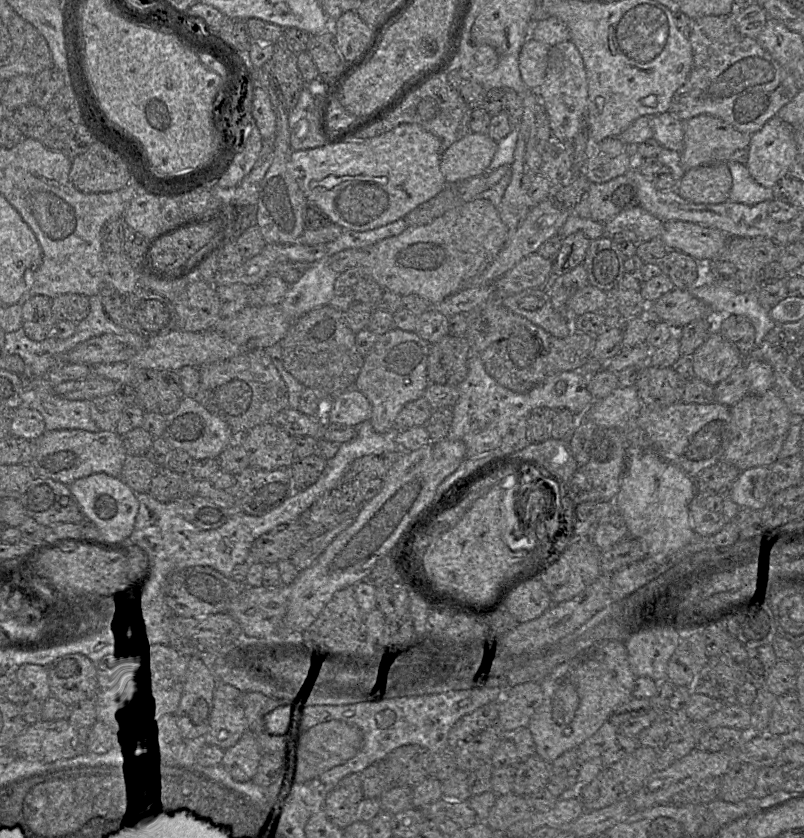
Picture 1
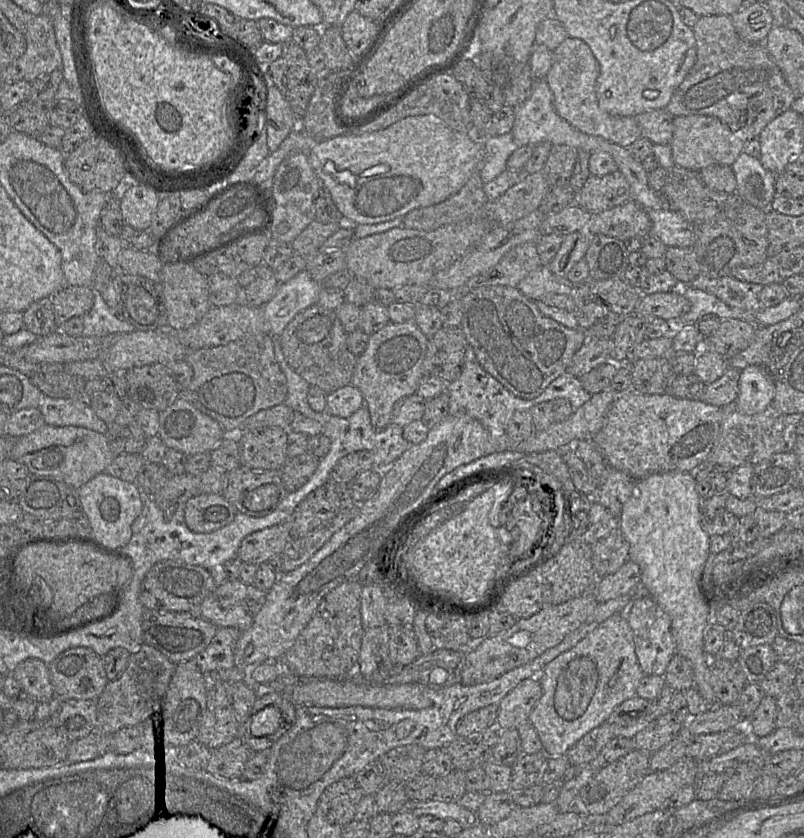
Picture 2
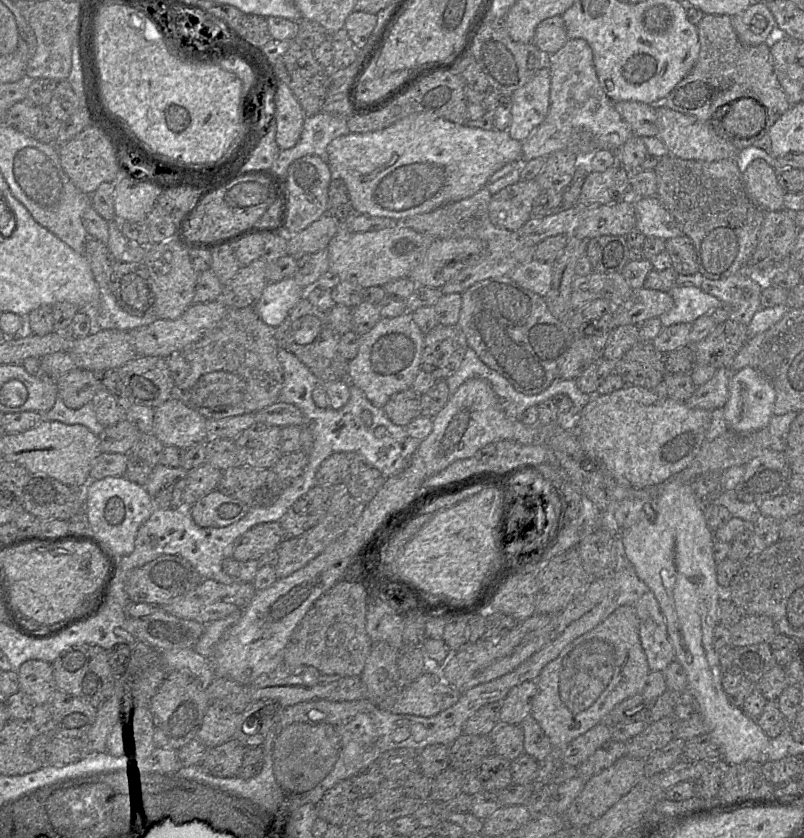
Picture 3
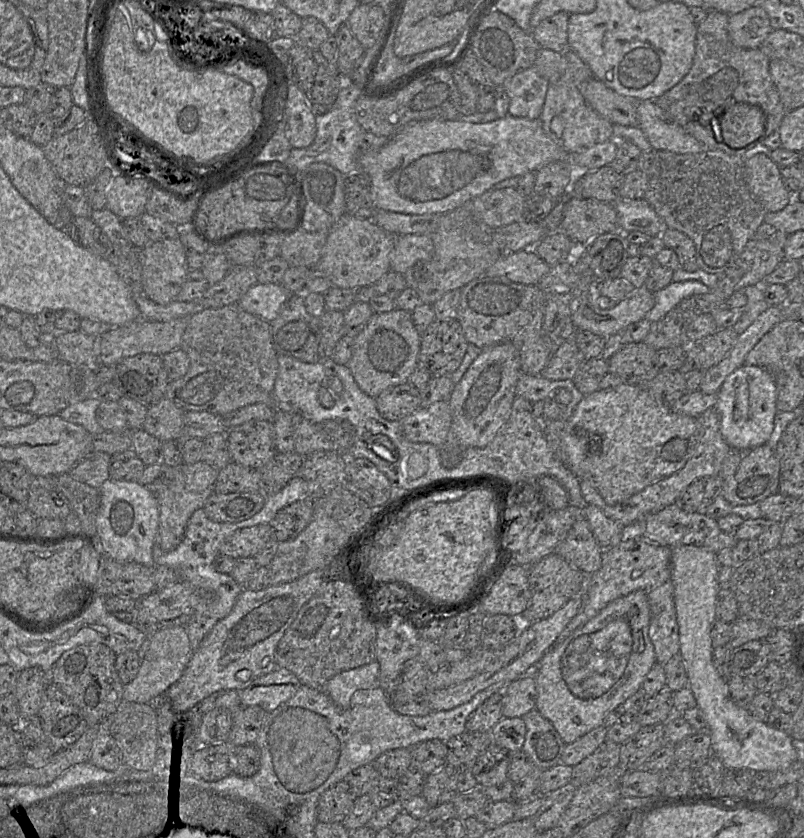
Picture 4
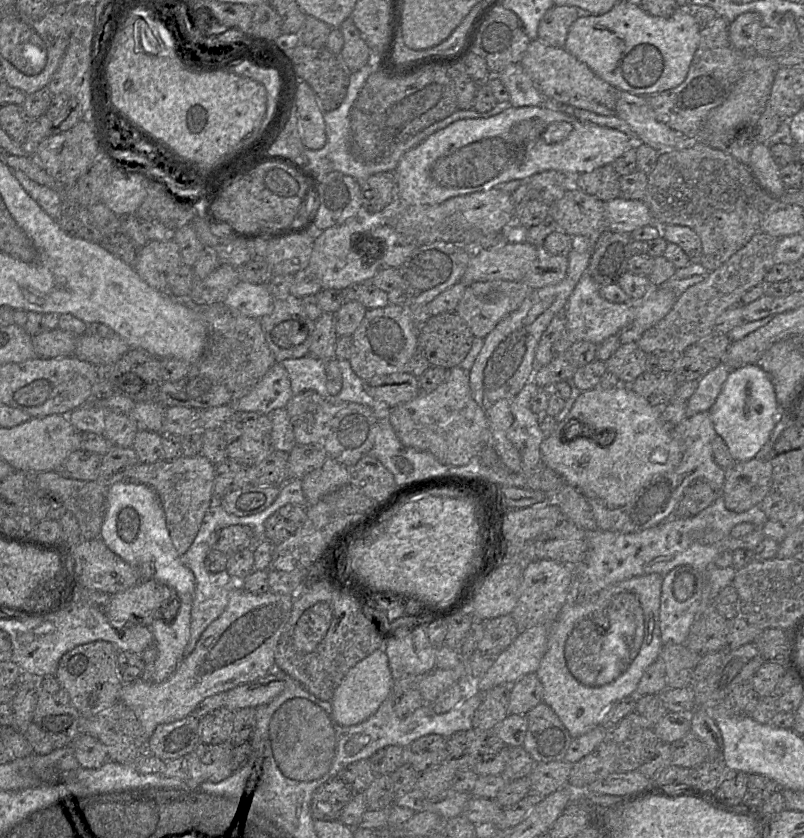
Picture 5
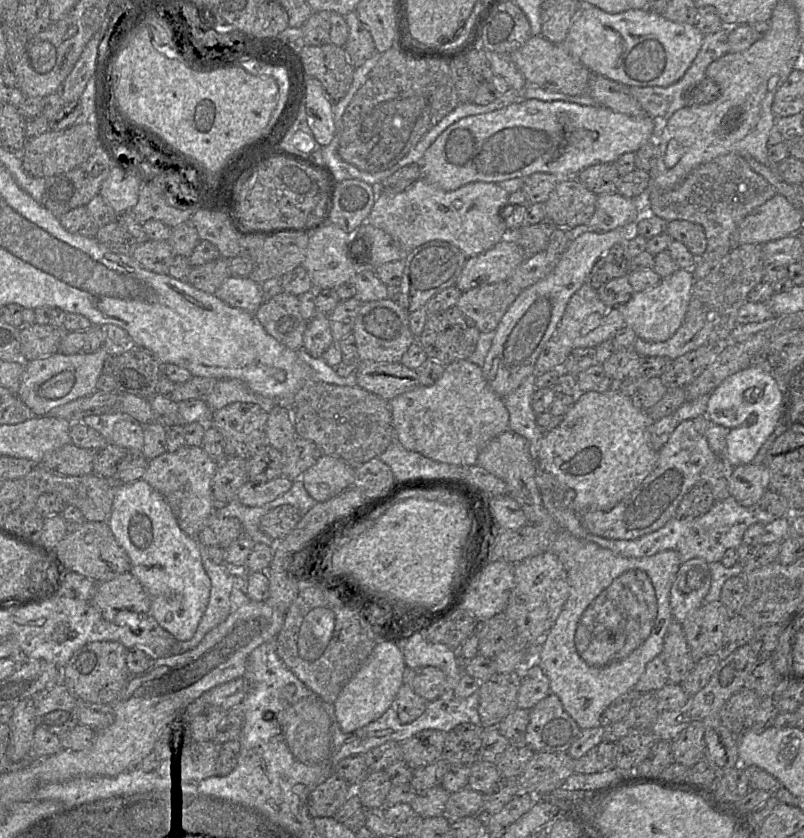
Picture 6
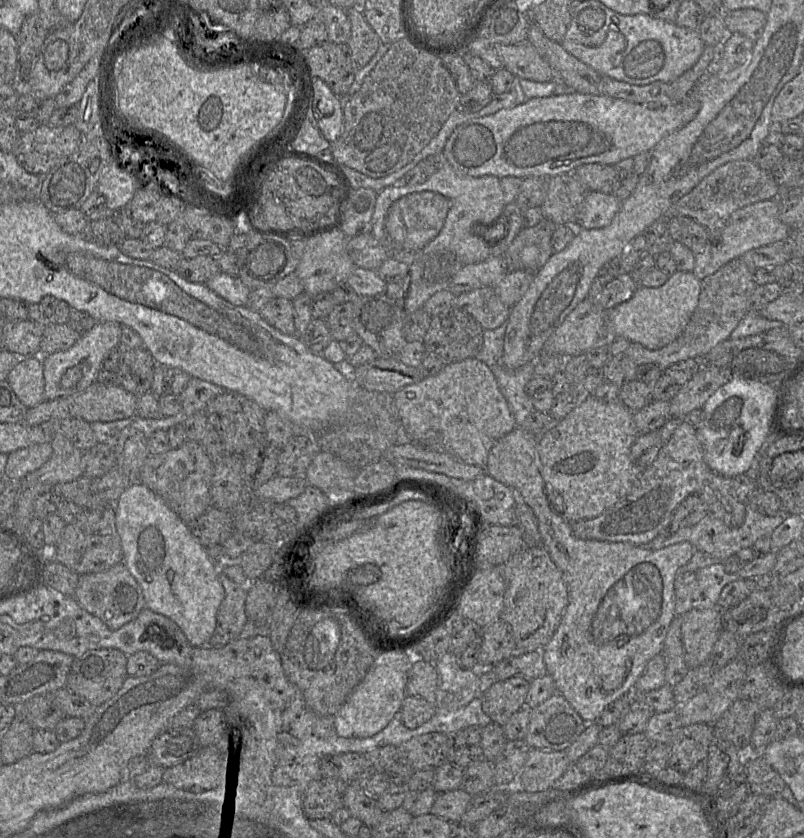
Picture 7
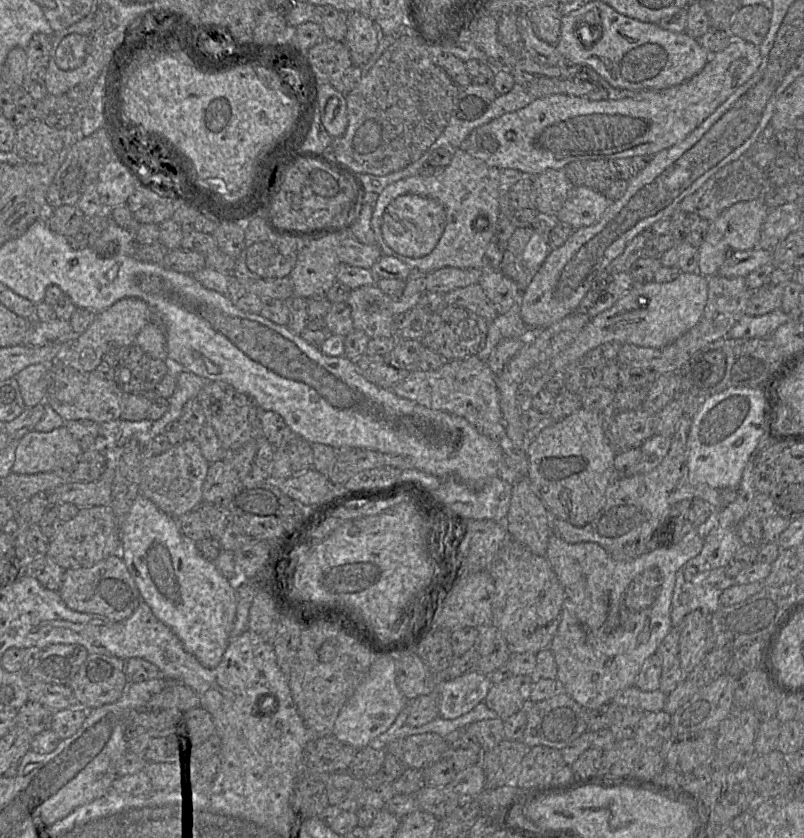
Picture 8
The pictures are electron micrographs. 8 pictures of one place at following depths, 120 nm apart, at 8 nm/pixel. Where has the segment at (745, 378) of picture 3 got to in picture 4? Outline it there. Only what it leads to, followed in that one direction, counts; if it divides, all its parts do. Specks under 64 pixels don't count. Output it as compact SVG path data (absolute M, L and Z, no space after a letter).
M743 364L725 378L716 394L720 432L733 450L746 452L767 443L777 413L776 383L767 369Z

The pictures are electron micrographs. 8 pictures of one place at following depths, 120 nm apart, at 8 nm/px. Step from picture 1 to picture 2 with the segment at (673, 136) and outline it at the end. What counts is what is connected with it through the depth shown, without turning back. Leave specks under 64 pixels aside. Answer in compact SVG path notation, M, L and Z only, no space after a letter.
M656 109L635 117L642 136L653 144L670 145L673 138L673 116L666 109Z

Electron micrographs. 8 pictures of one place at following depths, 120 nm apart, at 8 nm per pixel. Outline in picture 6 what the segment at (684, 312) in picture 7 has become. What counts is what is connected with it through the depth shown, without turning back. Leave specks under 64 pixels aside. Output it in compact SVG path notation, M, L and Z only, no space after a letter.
M678 269L653 288L634 293L628 302L618 306L625 325L632 328L638 338L649 342L662 342L669 339L683 321L694 282L692 269Z

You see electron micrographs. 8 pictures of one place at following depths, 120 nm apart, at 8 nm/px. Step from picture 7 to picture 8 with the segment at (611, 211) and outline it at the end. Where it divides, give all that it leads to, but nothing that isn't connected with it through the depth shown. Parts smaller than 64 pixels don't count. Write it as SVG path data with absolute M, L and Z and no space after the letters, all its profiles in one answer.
M574 187L555 221L569 224L574 230L597 222L613 201L588 187Z

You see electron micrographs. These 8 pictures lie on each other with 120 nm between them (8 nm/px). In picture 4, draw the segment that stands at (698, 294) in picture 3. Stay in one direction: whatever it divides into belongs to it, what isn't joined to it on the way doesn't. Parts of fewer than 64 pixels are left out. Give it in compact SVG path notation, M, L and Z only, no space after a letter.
M696 280L672 281L668 286L654 293L655 304L647 313L646 319L650 322L657 322L683 299L709 291L708 286Z

